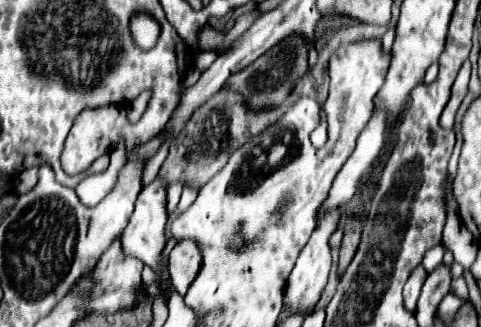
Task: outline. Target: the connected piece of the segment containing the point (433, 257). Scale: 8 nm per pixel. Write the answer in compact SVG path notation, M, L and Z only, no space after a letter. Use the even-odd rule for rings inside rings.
M442 245L432 247L432 249L426 253L426 259L422 261L424 269L432 271L432 269L436 269L438 265L442 265L442 257L444 257L444 247L442 247Z

